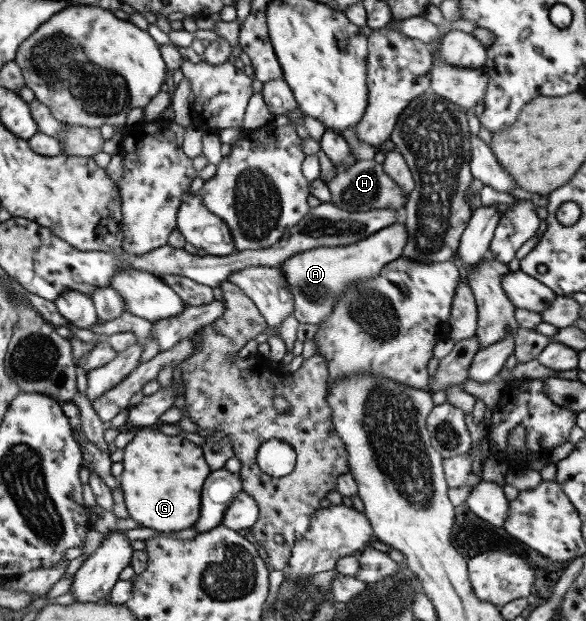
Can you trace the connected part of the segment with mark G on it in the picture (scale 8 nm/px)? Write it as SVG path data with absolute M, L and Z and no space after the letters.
M155 426L138 429L123 450L123 473L118 482L129 517L143 528L163 533L193 528L201 511L201 487L212 472L201 447L180 435L164 435Z

